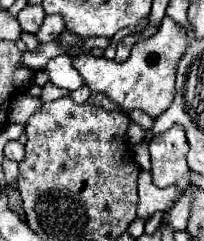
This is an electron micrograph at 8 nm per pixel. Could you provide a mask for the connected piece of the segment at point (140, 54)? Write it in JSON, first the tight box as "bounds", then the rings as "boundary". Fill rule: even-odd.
{"bounds":[74,17,188,118],"boundary":[[[164,17],[156,35],[142,39],[132,47],[128,61],[114,63],[104,57],[92,57],[90,53],[86,53],[74,57],[74,65],[94,93],[108,95],[126,113],[142,109],[150,117],[156,118],[170,106],[176,95],[176,67],[186,47],[188,47],[188,35],[184,27],[180,27],[170,17]]]}

